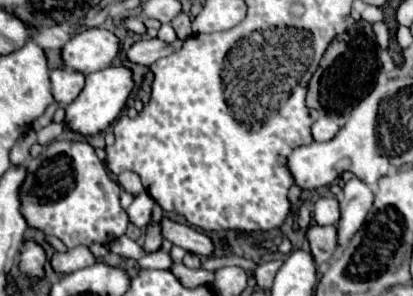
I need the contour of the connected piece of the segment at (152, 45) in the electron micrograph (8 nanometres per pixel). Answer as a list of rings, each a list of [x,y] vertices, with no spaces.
[[[150,38],[150,40],[142,40],[142,42],[136,42],[128,52],[128,60],[136,62],[136,64],[144,64],[144,66],[150,66],[154,64],[156,60],[164,58],[164,56],[170,56],[174,54],[176,50],[182,48],[182,40],[174,40],[172,44],[166,44],[162,42],[160,38]]]

